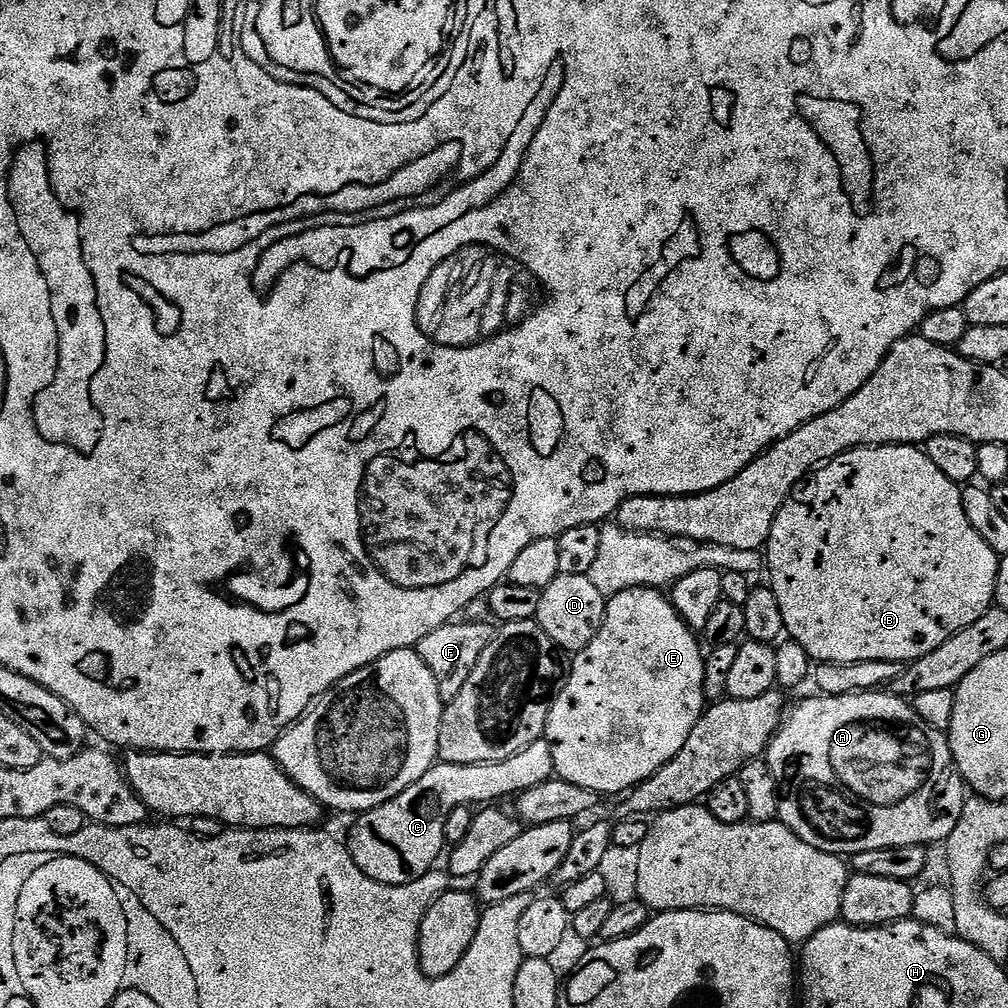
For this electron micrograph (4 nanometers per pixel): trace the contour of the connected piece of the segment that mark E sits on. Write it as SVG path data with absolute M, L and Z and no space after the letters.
M631 588L622 590L622 594L611 597L607 601L604 610L604 621L594 638L594 642L588 648L575 653L572 669L567 669L566 683L555 693L552 701L552 709L548 715L548 721L544 727L543 739L548 741L550 754L554 754L555 775L561 780L570 782L579 788L585 788L597 794L612 796L615 792L621 794L637 788L643 780L648 780L662 766L666 766L686 746L686 738L690 730L699 722L706 707L706 697L704 695L704 658L705 653L700 652L701 641L697 633L688 627L688 623L678 614L678 610L671 602L671 599L661 589L658 588Z

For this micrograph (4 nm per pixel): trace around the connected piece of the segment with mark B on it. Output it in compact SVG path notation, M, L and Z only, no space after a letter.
M874 444L852 448L817 467L811 480L809 496L804 496L801 500L790 498L774 518L774 526L766 545L766 568L768 564L768 572L772 575L770 587L782 610L785 633L796 640L798 646L802 646L802 650L812 656L813 661L822 664L849 664L877 660L907 665L930 654L930 650L938 650L938 646L942 646L946 638L978 622L978 618L982 618L982 614L993 607L1000 557L994 550L990 550L990 546L986 546L986 542L982 542L982 534L978 534L978 530L970 526L970 518L966 518L966 510L962 506L964 493L961 485L950 482L950 478L946 478L946 474L942 474L942 470L938 470L938 466L930 462L923 447L915 444Z

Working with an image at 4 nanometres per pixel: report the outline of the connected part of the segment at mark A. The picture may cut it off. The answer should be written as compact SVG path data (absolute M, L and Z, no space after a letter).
M873 690L870 692L847 692L841 696L826 696L823 694L815 694L809 700L804 700L796 709L789 711L785 715L779 730L776 731L776 735L772 737L770 743L768 743L768 751L766 753L766 759L770 770L774 774L774 778L780 785L780 815L778 817L779 823L785 824L791 832L798 838L802 838L802 842L806 842L810 846L814 846L818 850L823 852L829 852L831 856L839 856L841 858L851 858L856 855L860 855L863 852L870 851L886 851L888 849L897 848L919 848L921 846L929 846L928 844L936 844L939 842L947 841L950 833L954 830L954 826L958 826L958 818L962 814L963 806L966 801L966 785L964 779L960 777L960 772L956 768L956 763L952 757L952 751L948 745L948 737L941 729L930 726L926 723L920 715L916 713L915 707L905 697L896 696L891 690Z

